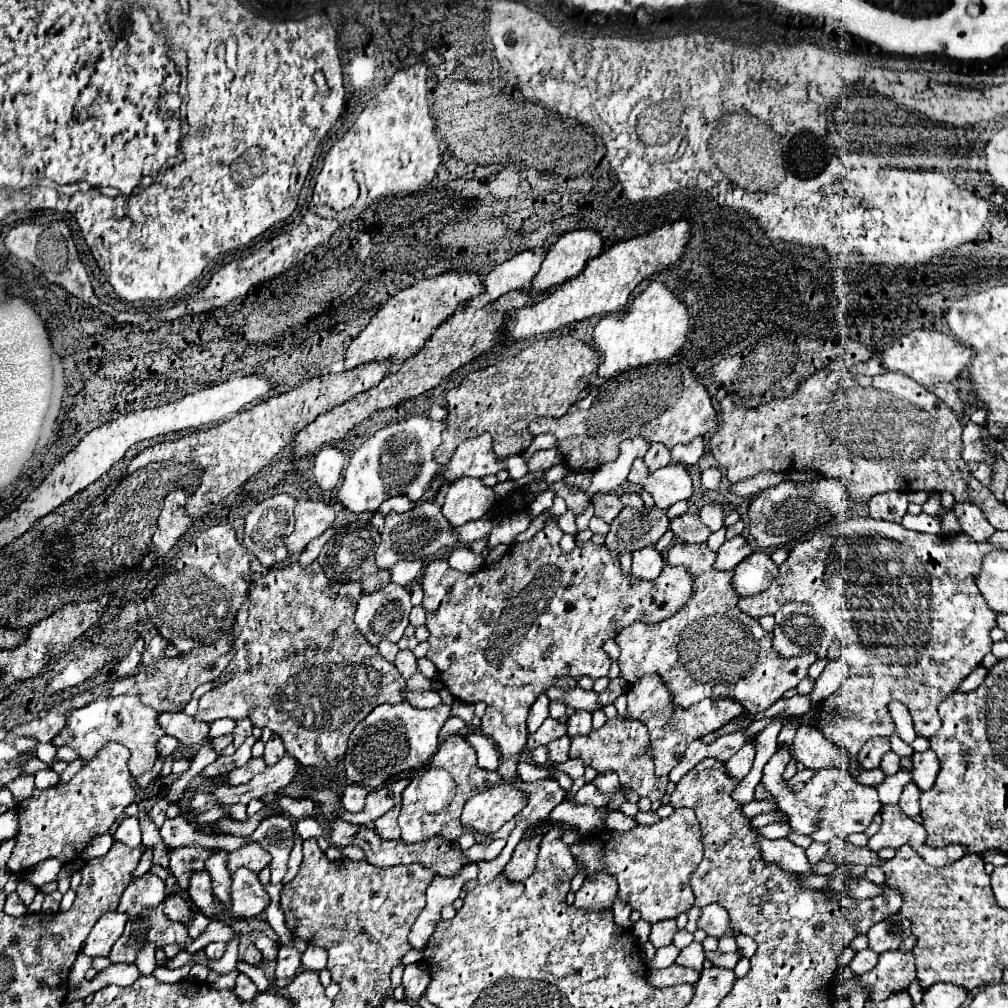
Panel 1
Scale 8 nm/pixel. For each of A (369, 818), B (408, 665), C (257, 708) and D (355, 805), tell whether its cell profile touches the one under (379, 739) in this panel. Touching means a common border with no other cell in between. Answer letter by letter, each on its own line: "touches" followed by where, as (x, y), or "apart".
A: touches (378, 788)
B: apart
C: touches (362, 720)
D: touches (359, 784)

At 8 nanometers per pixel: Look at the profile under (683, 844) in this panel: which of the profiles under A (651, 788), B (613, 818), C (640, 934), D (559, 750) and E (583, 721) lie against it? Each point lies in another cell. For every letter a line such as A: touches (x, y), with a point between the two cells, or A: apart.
A: apart
B: touches (624, 831)
C: touches (646, 920)
D: apart
E: apart

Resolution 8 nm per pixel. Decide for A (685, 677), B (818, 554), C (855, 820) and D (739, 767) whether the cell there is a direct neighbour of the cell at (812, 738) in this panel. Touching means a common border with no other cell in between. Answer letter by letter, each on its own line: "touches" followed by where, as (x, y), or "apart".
A: apart
B: touches (836, 745)
C: touches (834, 767)
D: apart

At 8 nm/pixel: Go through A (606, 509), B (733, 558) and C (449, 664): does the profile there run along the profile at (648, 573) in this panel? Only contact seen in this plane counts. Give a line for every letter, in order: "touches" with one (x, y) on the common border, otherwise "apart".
A: apart
B: apart
C: touches (648, 580)

